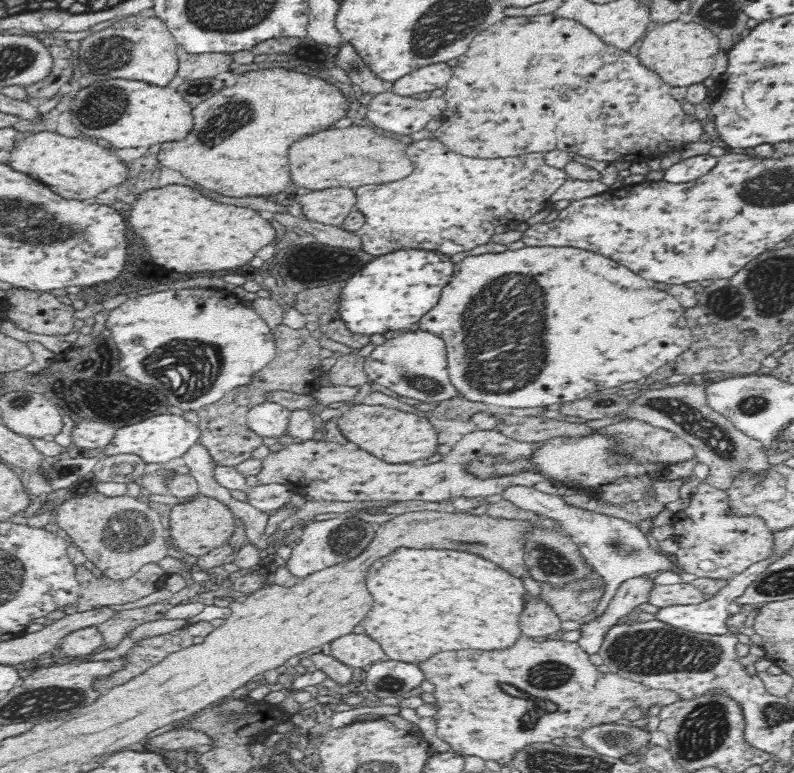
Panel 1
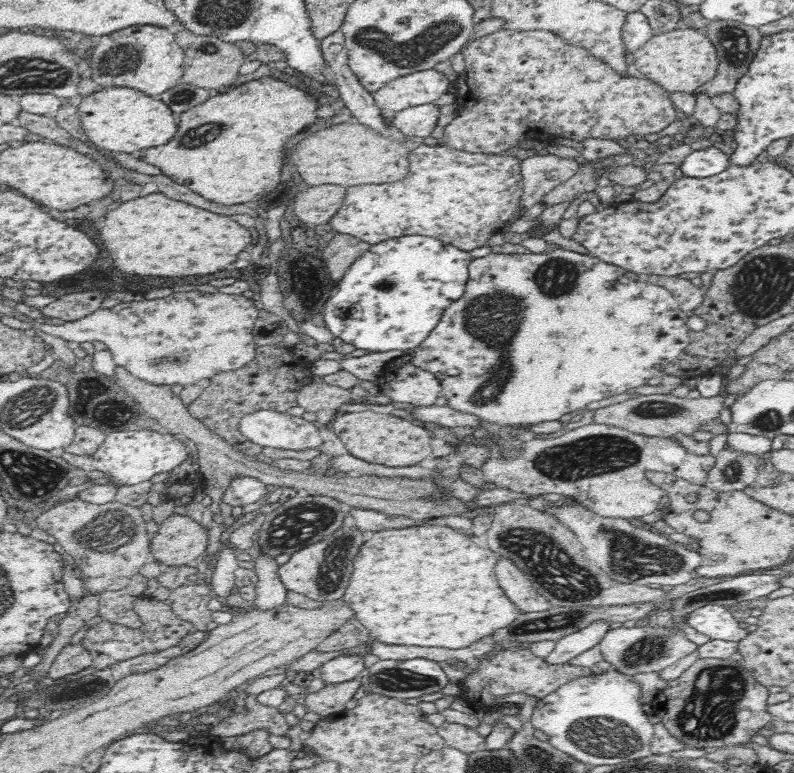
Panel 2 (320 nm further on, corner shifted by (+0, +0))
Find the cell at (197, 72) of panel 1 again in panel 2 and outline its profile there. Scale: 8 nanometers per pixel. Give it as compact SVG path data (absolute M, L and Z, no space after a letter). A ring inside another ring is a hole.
M182 30L175 34L176 43L184 50L185 60L181 83L208 88L213 93L221 86L230 87L239 77L240 66L246 55L236 43L224 42L217 36L204 36Z

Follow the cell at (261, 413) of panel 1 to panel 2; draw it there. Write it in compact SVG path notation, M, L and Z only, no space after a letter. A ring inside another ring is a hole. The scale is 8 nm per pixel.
M258 410L244 415L238 427L242 436L264 448L299 451L318 449L325 442L313 422L290 412Z

